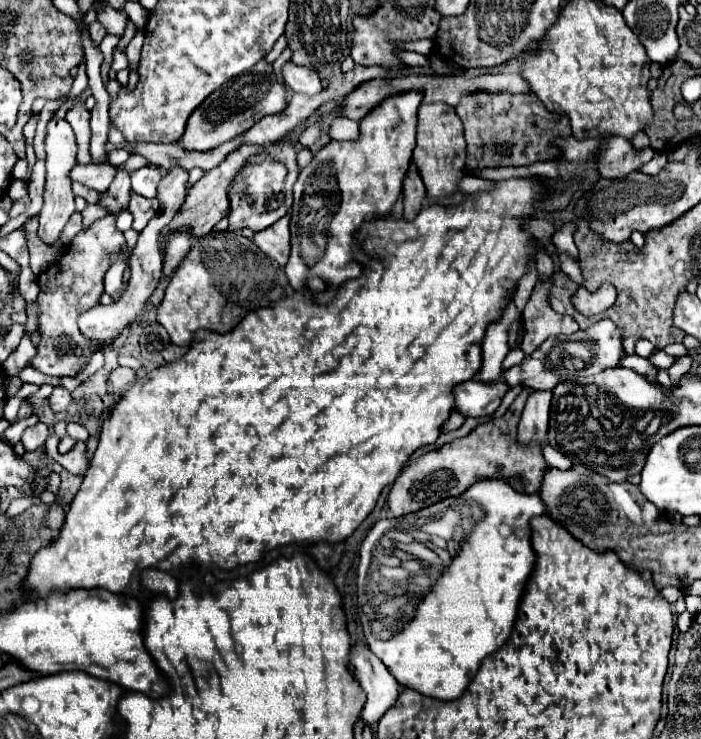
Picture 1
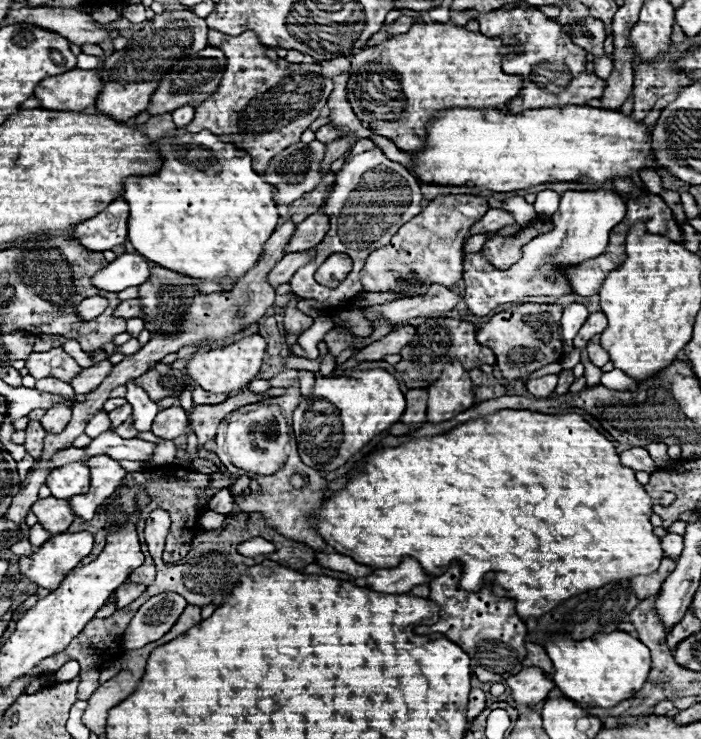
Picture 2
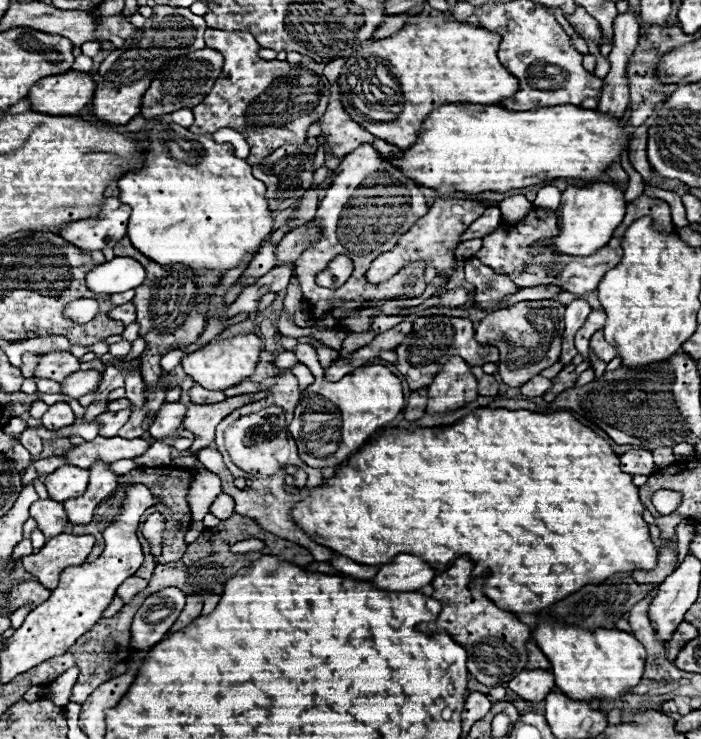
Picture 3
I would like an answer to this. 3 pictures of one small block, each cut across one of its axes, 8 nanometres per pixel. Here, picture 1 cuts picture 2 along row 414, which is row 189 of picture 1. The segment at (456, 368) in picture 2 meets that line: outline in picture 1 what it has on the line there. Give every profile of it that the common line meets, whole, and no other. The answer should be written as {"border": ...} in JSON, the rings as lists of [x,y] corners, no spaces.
{"border":[[[444,102],[420,104],[418,108],[418,144],[412,156],[414,164],[420,170],[420,176],[426,184],[430,198],[442,198],[454,194],[458,182],[462,180],[462,168],[466,160],[466,142],[462,134],[462,122],[456,110]]]}

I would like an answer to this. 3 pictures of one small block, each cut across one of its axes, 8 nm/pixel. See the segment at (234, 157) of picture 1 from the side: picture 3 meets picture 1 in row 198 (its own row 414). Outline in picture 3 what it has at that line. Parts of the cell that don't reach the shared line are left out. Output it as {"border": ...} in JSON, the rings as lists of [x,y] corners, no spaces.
{"border":[[[252,392],[252,394],[240,394],[234,398],[226,398],[220,404],[197,405],[190,404],[186,418],[182,422],[182,428],[194,434],[194,444],[190,446],[190,452],[198,452],[214,442],[214,430],[216,426],[236,408],[246,406],[248,402],[256,402],[264,398],[268,392]]]}

